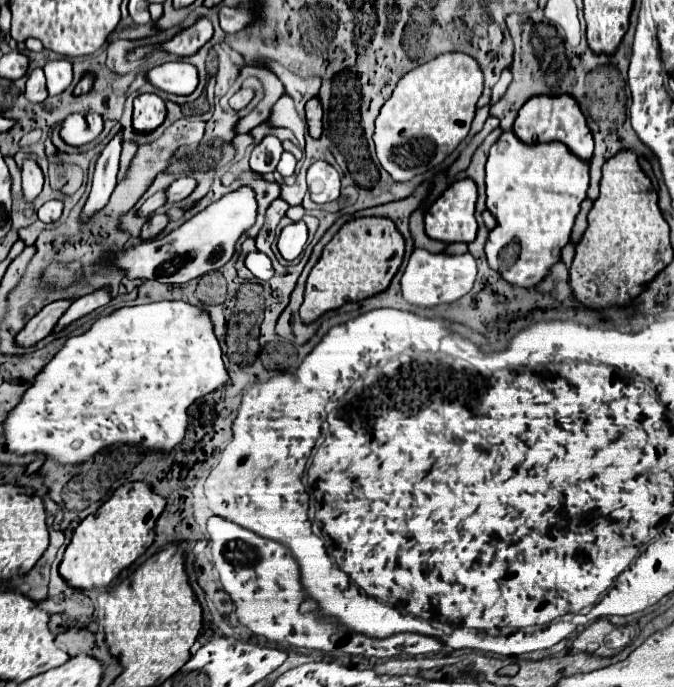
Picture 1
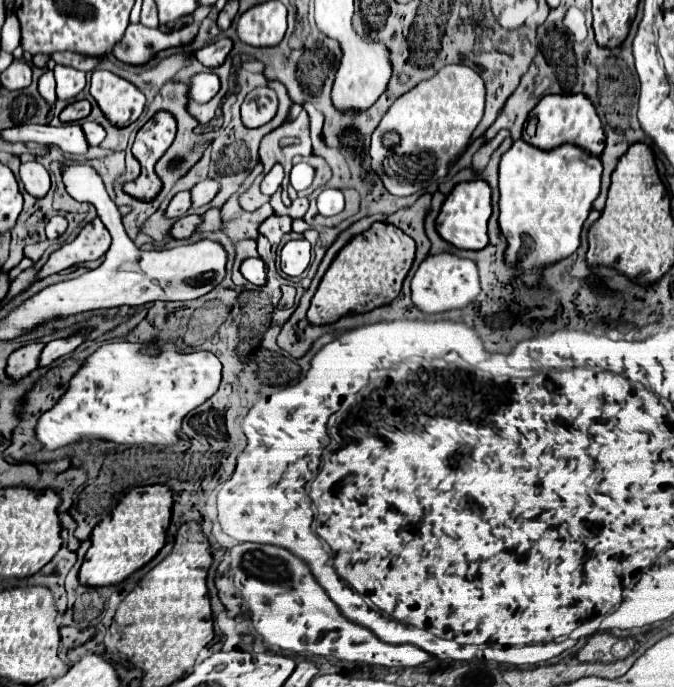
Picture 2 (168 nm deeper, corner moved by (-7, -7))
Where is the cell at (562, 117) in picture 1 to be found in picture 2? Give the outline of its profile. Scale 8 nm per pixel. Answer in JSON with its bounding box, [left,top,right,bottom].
[523,94,605,156]

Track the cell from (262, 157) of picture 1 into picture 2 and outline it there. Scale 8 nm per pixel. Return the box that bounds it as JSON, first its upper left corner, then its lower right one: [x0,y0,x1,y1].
[261,164,285,196]

